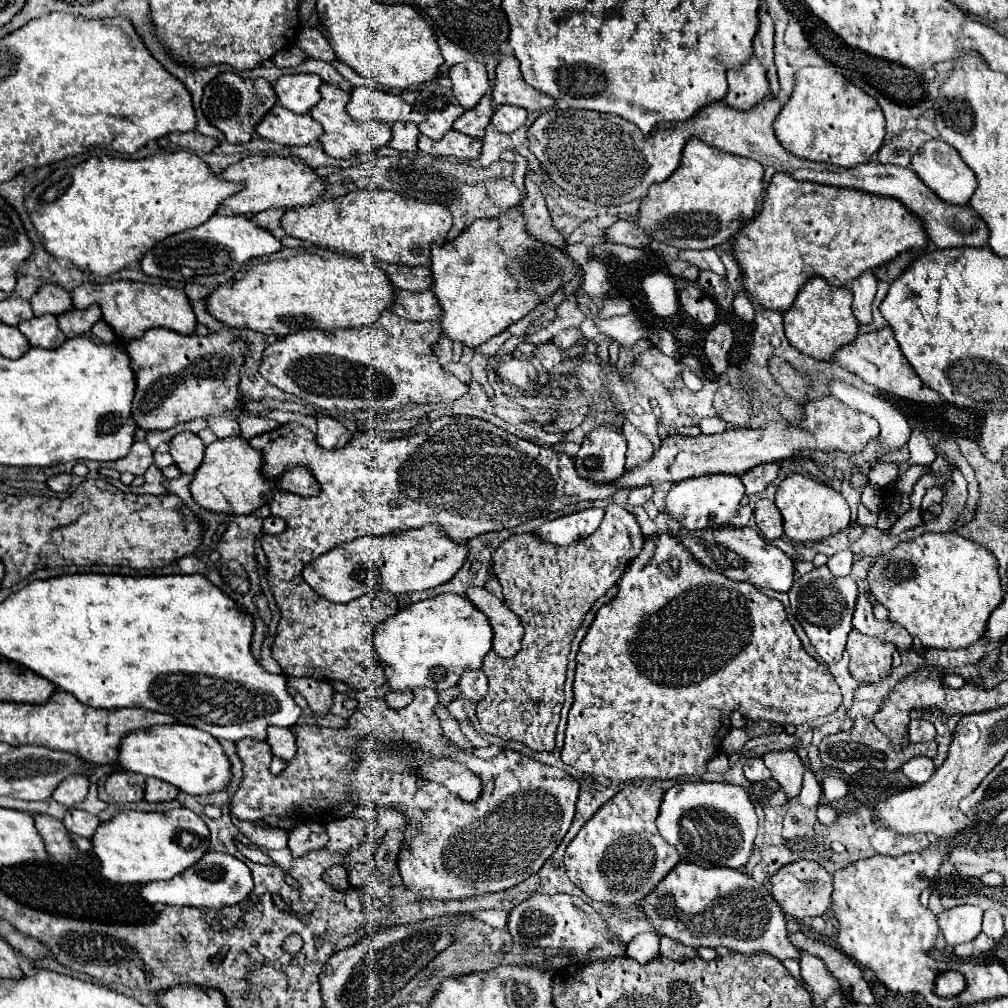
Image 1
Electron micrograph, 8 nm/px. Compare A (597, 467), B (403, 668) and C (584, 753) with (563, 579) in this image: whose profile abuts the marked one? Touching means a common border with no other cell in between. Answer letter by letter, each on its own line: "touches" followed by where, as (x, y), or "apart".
A: apart
B: touches (484, 657)
C: touches (631, 560)

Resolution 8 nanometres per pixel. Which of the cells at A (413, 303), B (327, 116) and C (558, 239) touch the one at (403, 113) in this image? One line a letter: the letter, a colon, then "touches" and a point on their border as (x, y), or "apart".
A: apart
B: touches (359, 120)
C: apart

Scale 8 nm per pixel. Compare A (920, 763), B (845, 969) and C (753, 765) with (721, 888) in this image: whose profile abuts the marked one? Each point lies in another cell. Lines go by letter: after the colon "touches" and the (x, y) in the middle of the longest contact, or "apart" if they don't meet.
A: apart
B: touches (791, 942)
C: apart

